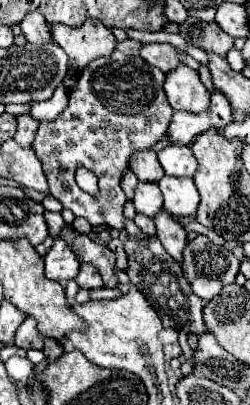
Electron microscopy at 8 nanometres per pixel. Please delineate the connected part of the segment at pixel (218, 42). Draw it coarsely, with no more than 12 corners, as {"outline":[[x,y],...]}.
{"outline":[[188,17],[180,35],[204,51],[226,53],[234,37],[218,23]]}

